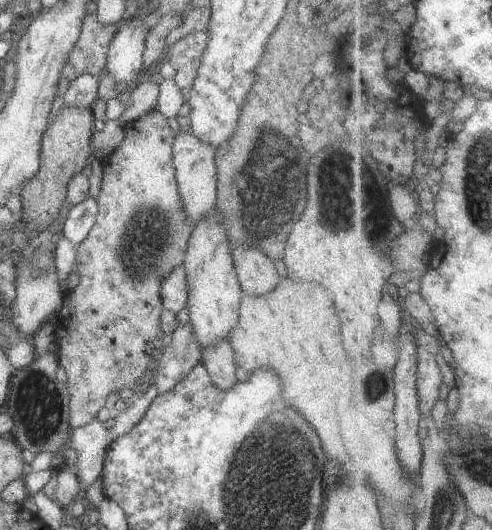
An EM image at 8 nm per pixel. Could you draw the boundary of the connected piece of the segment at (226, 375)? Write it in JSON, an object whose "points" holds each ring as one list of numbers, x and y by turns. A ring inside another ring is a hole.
{"points":[[228,338,217,342,215,346,200,350,200,353,201,363,206,368,211,382,217,388,229,390,235,382,238,382,235,373,239,366,236,365,233,349]]}

